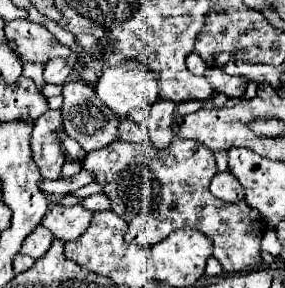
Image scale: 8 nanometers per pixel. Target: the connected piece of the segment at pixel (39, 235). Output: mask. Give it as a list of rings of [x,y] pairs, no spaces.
[[[39,225],[25,241],[23,241],[23,247],[21,247],[21,253],[23,255],[31,255],[33,259],[39,259],[47,253],[47,249],[51,247],[53,243],[53,235],[51,231],[47,231],[43,225]]]

